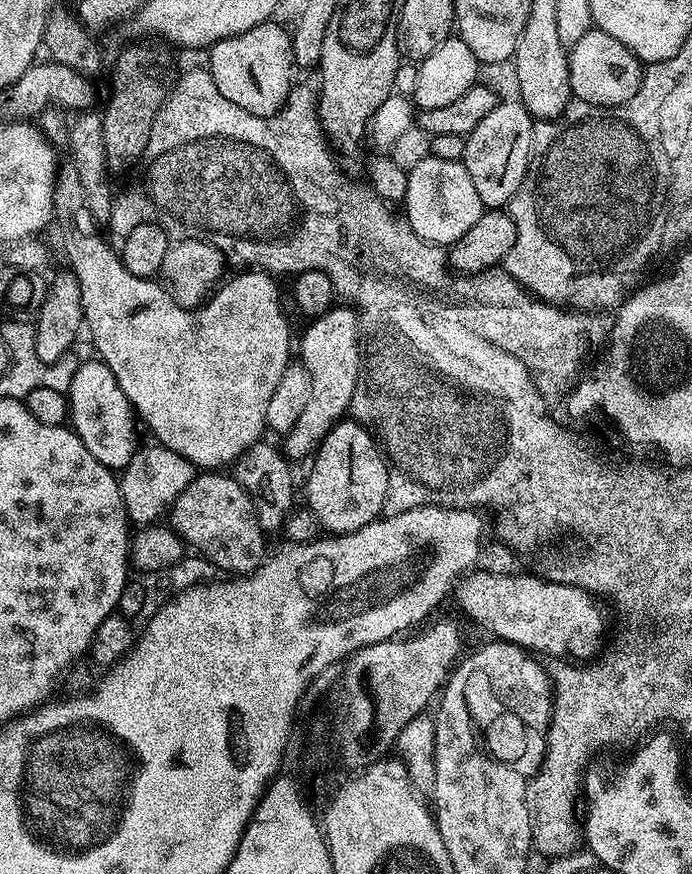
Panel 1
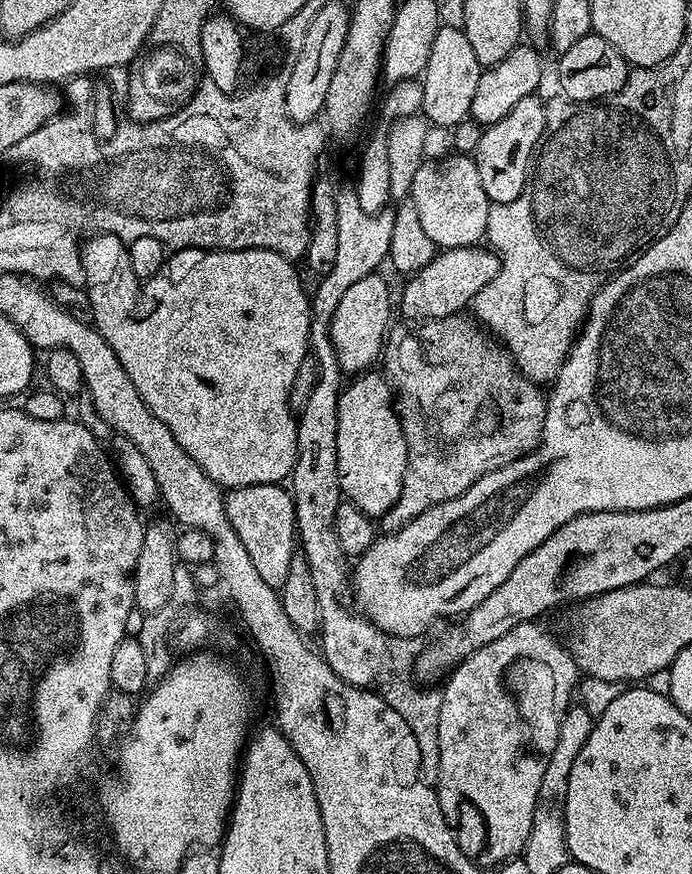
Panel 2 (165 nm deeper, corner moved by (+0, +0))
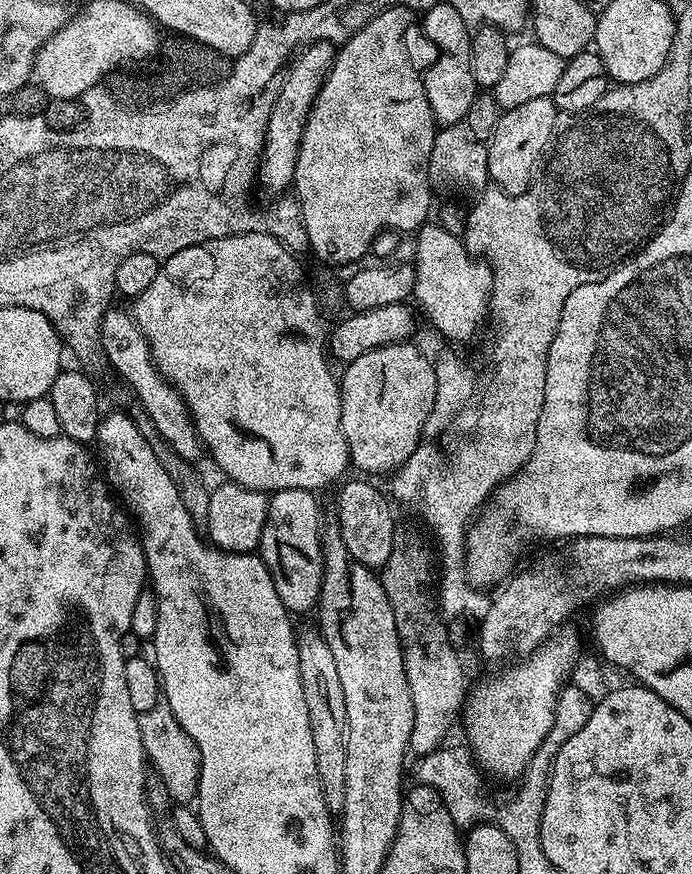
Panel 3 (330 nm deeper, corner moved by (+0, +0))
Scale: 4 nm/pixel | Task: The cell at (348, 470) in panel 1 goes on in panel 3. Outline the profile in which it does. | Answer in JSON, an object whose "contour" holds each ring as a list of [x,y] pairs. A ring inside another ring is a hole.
{"contour":[[[405,342],[402,344],[388,344],[385,348],[370,350],[366,354],[362,354],[362,358],[347,361],[345,368],[348,369],[345,370],[344,377],[342,375],[339,377],[338,383],[340,386],[340,401],[342,402],[342,434],[348,443],[348,459],[351,467],[353,469],[361,468],[361,470],[364,471],[361,473],[364,474],[372,474],[368,472],[395,473],[403,467],[411,454],[414,453],[415,448],[419,444],[420,436],[423,434],[423,424],[428,420],[430,410],[434,406],[438,381],[436,379],[436,370],[433,361],[428,361],[427,358],[412,345],[412,342]]]}

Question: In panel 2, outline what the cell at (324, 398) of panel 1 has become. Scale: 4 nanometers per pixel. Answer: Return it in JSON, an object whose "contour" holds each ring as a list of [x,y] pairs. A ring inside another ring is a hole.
{"contour":[[[373,274],[354,282],[350,290],[346,290],[342,302],[338,302],[338,310],[334,310],[334,318],[330,322],[330,338],[334,350],[338,354],[340,370],[345,374],[363,374],[373,367],[372,364],[381,359],[382,349],[386,343],[388,319],[394,316],[394,292],[388,289],[386,281],[380,274]]]}

